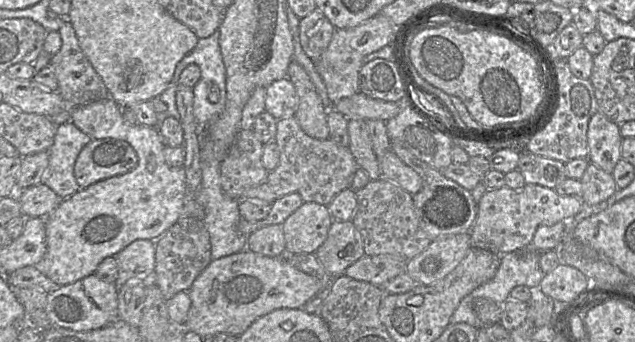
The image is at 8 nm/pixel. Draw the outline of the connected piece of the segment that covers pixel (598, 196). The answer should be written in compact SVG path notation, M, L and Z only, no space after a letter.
M589 163L580 181L584 205L601 203L618 190L613 175L593 163Z

